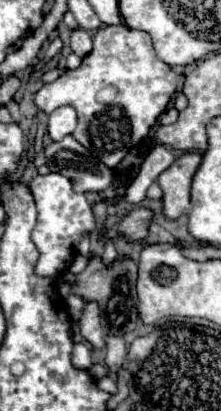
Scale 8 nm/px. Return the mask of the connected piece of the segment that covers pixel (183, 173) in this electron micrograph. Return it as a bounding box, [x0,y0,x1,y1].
[157,153,201,219]

